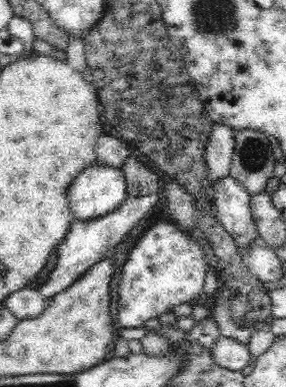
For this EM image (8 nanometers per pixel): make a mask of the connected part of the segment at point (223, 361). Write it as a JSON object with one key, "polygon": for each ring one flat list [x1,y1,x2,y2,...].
{"polygon":[[223,335,211,349,210,355,213,362,231,371,241,371,252,362,252,356,247,346]]}

